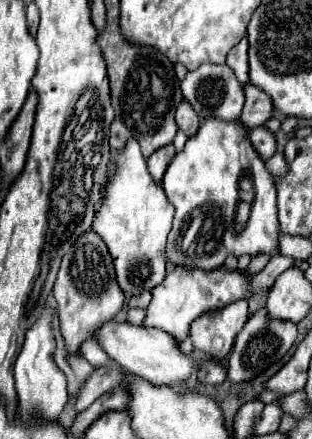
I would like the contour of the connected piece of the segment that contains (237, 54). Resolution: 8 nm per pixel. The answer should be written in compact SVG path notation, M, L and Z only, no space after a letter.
M244 37L238 47L234 47L226 59L226 63L234 69L236 77L242 81L242 83L250 83L248 79L248 39Z

